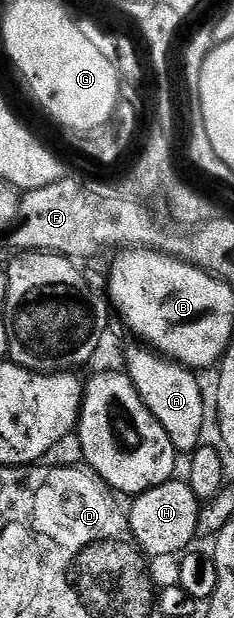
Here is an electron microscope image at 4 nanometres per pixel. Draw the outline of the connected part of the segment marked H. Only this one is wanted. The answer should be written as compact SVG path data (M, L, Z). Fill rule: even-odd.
M187 481L163 483L135 496L131 503L128 520L140 550L145 556L153 557L160 554L179 556L191 548L188 546L191 545L192 539L197 538L196 530L202 500L197 497Z

